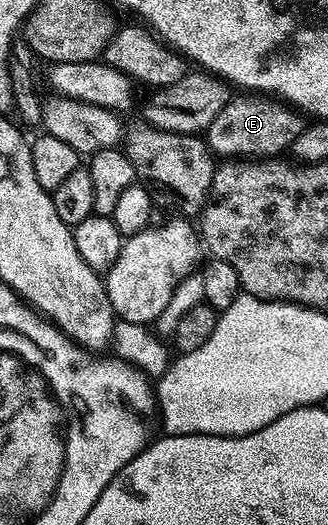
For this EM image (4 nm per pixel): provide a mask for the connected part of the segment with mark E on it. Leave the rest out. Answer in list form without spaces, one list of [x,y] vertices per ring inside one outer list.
[[[235,96],[217,112],[213,124],[205,131],[205,141],[212,155],[223,160],[271,160],[282,150],[290,151],[304,125],[304,119],[280,101],[265,96]]]

